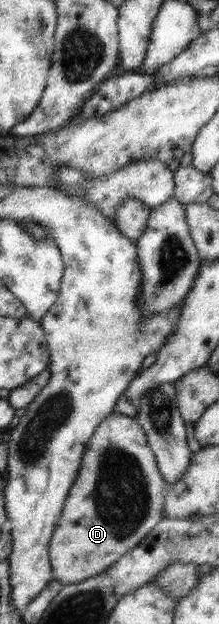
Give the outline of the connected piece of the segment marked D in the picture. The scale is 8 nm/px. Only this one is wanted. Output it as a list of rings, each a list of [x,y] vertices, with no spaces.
[[[112,412],[109,414],[97,426],[95,433],[93,433],[91,439],[87,442],[79,474],[77,474],[77,477],[69,490],[65,505],[62,509],[61,517],[55,526],[55,531],[52,533],[52,538],[49,542],[49,559],[52,567],[52,579],[58,581],[63,587],[73,583],[79,583],[84,579],[99,575],[112,563],[115,563],[118,558],[131,551],[151,531],[151,529],[153,529],[155,525],[165,517],[164,499],[166,492],[167,483],[159,472],[154,453],[151,451],[150,445],[146,440],[145,432],[141,425],[139,425],[137,418],[129,417],[128,415],[118,412]]]

